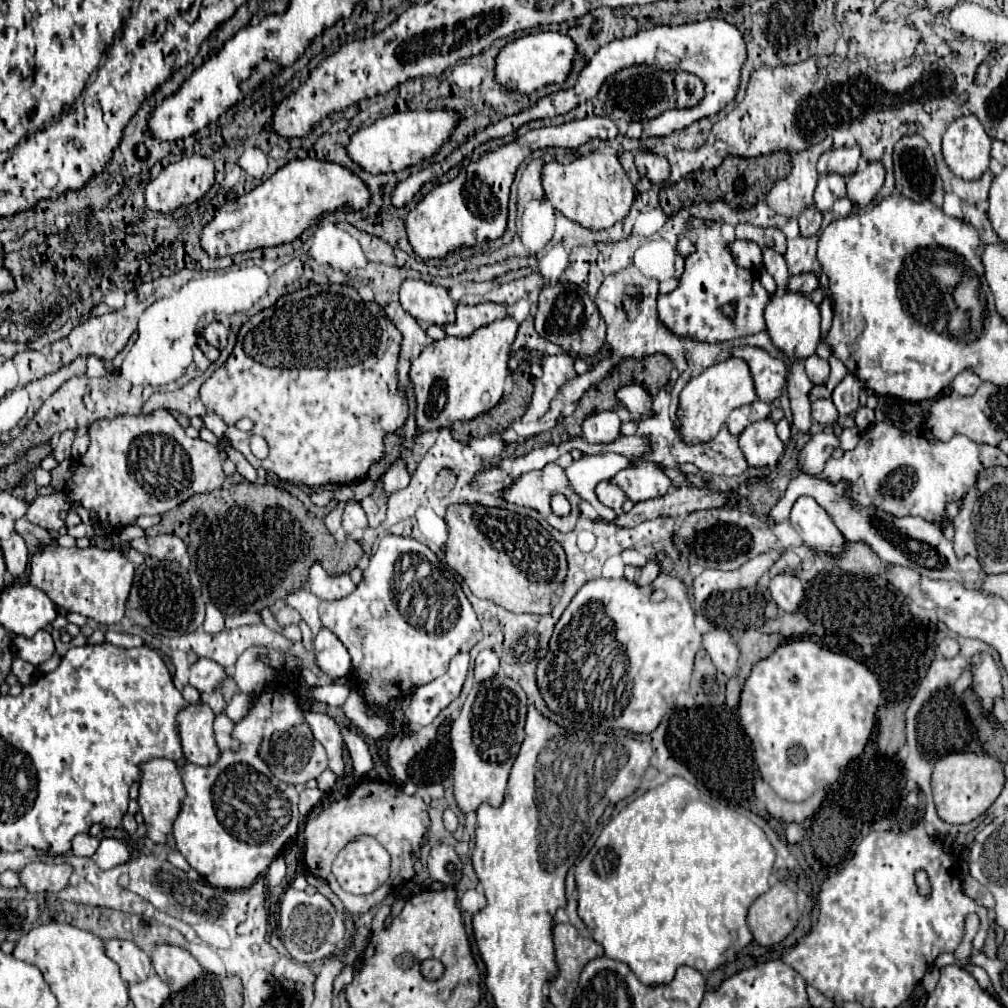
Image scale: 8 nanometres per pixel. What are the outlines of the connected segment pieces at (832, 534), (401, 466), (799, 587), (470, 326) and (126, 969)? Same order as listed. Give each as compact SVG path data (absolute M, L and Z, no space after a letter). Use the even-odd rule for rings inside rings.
M809 496L797 498L791 508L791 526L801 534L803 544L815 550L837 554L843 550L845 538L829 520L827 512Z
M397 460L383 476L383 486L385 486L385 494L389 496L391 492L399 490L399 488L405 488L409 484L409 472L405 468L405 462L403 460Z
M781 572L771 578L769 592L781 610L795 612L803 600L803 582L789 572Z
M483 302L483 304L477 304L477 306L459 304L457 306L457 320L453 324L445 324L441 328L449 336L465 338L473 330L477 330L481 326L487 326L487 324L503 318L503 316L505 316L505 306L503 304L493 304L493 302Z
M105 940L105 954L119 966L121 978L129 984L145 980L145 976L151 972L149 954L137 948L131 940Z

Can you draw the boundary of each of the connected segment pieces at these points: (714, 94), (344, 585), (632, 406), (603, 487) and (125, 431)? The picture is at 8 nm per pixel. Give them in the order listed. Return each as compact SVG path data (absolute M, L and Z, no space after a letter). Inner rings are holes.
M703 20L703 22L693 22L693 24L683 24L683 26L655 26L651 30L637 32L635 36L613 40L607 46L599 48L595 52L595 56L581 68L579 78L577 78L573 88L553 92L553 94L541 98L531 108L527 108L527 110L523 110L519 114L507 116L507 118L503 118L503 120L495 122L495 124L489 124L481 132L475 132L465 144L461 144L457 150L453 150L451 160L445 160L441 164L445 164L447 170L449 170L451 166L459 164L467 154L471 154L473 148L477 148L479 144L483 144L483 142L487 142L487 140L491 140L495 136L497 138L507 136L507 134L515 132L521 124L525 124L529 120L553 118L557 114L565 114L565 112L573 110L577 104L591 100L599 92L603 80L607 76L611 76L611 72L633 66L637 62L667 64L665 52L669 56L673 56L673 60L671 60L673 70L687 70L689 74L695 74L697 78L701 78L701 82L705 86L705 96L703 96L701 104L697 104L695 108L685 108L685 110L677 108L677 110L673 110L673 130L683 130L683 128L691 126L693 122L697 122L701 118L717 114L721 108L725 108L735 98L735 92L739 88L741 64L745 62L745 42L743 42L741 32L737 32L737 28L733 28L733 24L727 24L725 20Z
M313 562L307 574L305 588L309 588L321 600L337 600L353 592L355 584L351 582L349 574L329 574L321 562Z
M627 384L617 390L619 404L631 414L633 422L641 422L645 416L653 416L653 396L641 384Z
M611 480L599 482L597 488L595 488L595 494L597 494L597 498L601 500L601 504L613 508L615 512L621 512L623 502L627 500L627 494L625 494L617 484L613 484Z
M167 410L147 416L125 414L111 420L103 418L89 426L89 436L89 450L81 456L67 488L71 492L71 502L95 510L99 524L107 532L133 524L141 514L163 514L193 494L221 488L225 480L217 448L201 438L189 438ZM141 446L149 452L149 460L143 466L149 466L149 472L155 470L155 476L137 474L137 458L131 458L131 452L137 452Z

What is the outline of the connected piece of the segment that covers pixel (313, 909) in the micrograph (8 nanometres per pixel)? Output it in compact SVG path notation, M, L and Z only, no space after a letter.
M289 886L281 898L279 908L283 908L281 916L281 934L283 934L283 944L289 950L289 954L299 960L299 962L315 962L321 958L327 958L335 952L337 944L345 938L345 922L333 908L333 904L319 892L307 894L301 890L295 890Z

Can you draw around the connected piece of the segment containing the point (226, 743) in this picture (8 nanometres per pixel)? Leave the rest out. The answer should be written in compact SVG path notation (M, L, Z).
M217 714L217 716L215 716L213 730L215 730L215 740L217 740L219 750L225 750L225 748L237 748L237 742L231 738L233 724L235 724L235 722L229 720L225 714Z

